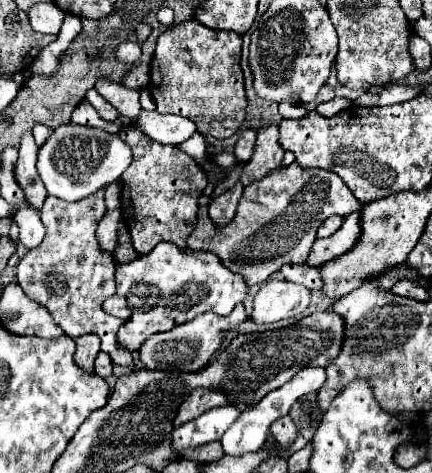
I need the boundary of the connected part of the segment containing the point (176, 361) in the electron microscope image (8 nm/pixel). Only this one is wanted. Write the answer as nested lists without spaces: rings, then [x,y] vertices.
[[[238,305],[234,307],[232,315],[228,317],[218,317],[214,313],[204,313],[204,315],[198,315],[194,317],[192,321],[184,323],[184,325],[178,325],[170,331],[164,331],[164,333],[154,333],[150,335],[142,347],[138,349],[138,355],[140,355],[140,361],[146,369],[162,369],[162,371],[200,371],[212,357],[212,353],[220,347],[222,343],[222,335],[228,331],[228,329],[234,329],[240,321],[246,319],[246,313],[244,313],[244,305]]]

